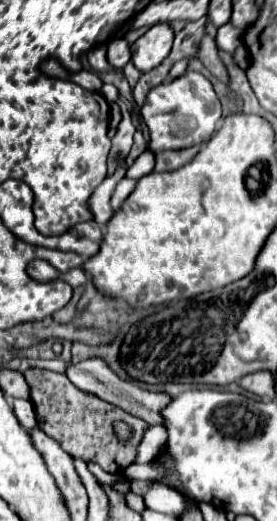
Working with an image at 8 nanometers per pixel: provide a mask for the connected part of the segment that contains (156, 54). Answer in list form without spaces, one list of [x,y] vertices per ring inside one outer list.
[[[157,23],[149,27],[133,45],[133,63],[139,71],[157,67],[171,51],[173,29],[169,23]]]

